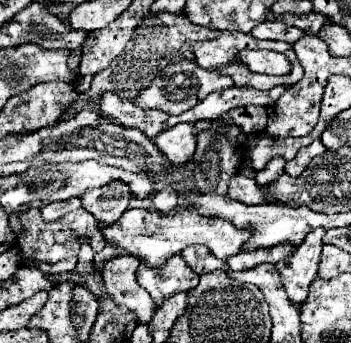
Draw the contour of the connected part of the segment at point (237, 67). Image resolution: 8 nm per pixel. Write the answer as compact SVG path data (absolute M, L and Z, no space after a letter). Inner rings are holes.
M220 31L220 35L216 39L206 39L206 41L192 43L192 51L194 51L196 63L200 67L210 69L210 71L218 71L220 75L230 75L236 87L268 89L268 87L274 87L274 85L294 85L304 75L304 69L298 63L296 53L294 53L294 49L292 49L290 43L286 43L286 41L260 41L260 39L252 37L250 33L242 33L242 31ZM244 49L274 49L274 51L278 51L278 53L282 53L282 55L288 57L288 61L292 63L292 69L286 75L260 75L260 73L252 73L244 63L238 61L238 53L244 51Z

